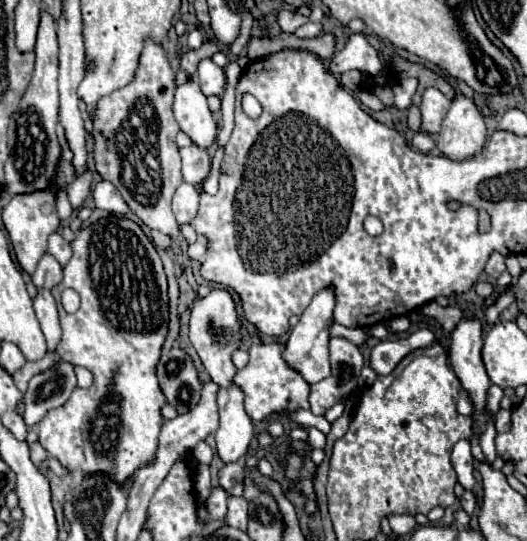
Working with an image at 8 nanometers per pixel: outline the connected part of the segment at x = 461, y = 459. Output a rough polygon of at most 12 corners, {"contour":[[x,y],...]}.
{"contour":[[459,440],[451,452],[457,482],[471,490],[475,486],[471,442]]}

